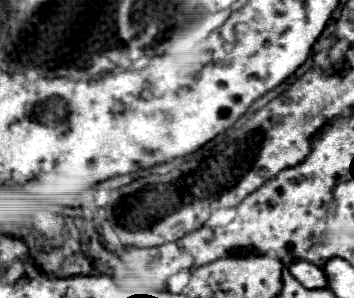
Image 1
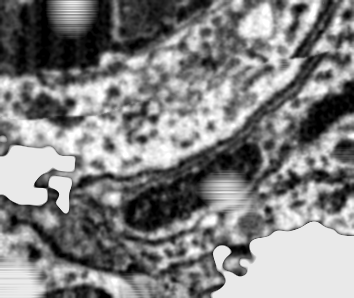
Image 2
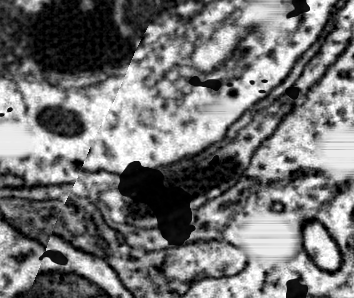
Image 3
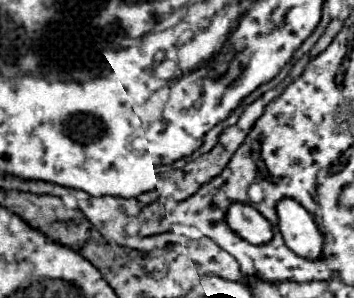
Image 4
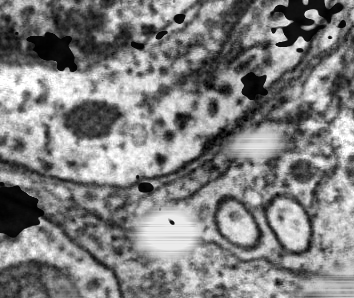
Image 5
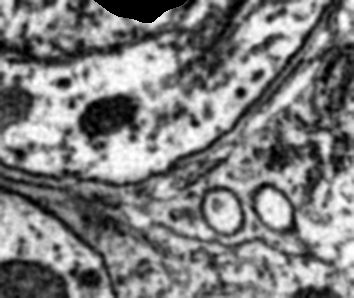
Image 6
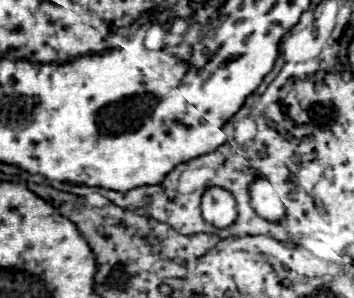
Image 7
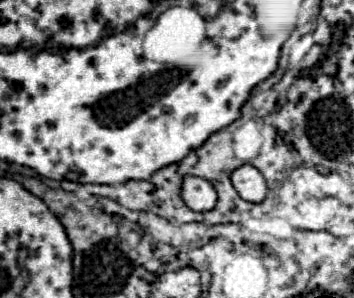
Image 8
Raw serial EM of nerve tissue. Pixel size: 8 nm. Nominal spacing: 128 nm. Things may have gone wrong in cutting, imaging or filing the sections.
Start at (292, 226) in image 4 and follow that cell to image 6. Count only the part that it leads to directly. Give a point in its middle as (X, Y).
(271, 204)

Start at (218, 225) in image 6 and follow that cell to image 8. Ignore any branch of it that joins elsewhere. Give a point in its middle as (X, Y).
(200, 195)

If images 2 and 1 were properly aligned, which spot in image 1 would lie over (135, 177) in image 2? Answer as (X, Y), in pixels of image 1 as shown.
(126, 178)

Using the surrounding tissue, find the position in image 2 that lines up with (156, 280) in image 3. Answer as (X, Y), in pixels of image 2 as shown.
(162, 286)

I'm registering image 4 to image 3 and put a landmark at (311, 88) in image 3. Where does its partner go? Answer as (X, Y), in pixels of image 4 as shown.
(303, 85)

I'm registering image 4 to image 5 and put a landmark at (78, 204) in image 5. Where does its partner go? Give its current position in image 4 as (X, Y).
(83, 214)

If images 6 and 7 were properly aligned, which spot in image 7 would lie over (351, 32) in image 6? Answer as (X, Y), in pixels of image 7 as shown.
(345, 27)

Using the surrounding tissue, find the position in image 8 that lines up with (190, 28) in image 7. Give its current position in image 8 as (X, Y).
(196, 33)

